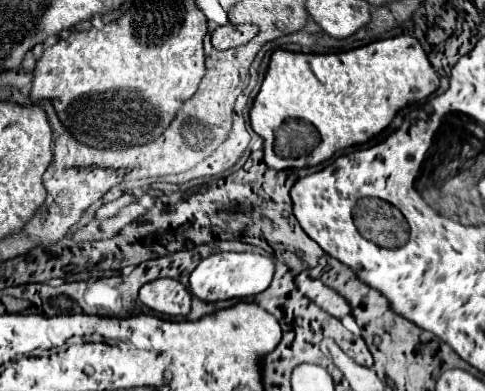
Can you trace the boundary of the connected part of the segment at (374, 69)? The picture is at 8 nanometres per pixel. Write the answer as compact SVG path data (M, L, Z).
M399 34L395 38L379 40L363 48L339 54L303 54L275 50L249 118L251 128L265 140L263 150L267 166L275 170L317 166L343 148L367 142L371 136L385 130L401 108L425 100L437 88L437 70L429 62L421 42L409 34Z

